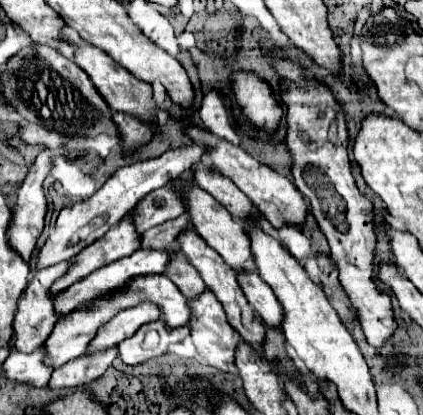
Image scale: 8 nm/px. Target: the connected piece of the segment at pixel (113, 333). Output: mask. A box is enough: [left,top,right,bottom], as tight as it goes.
[88,301,162,353]

